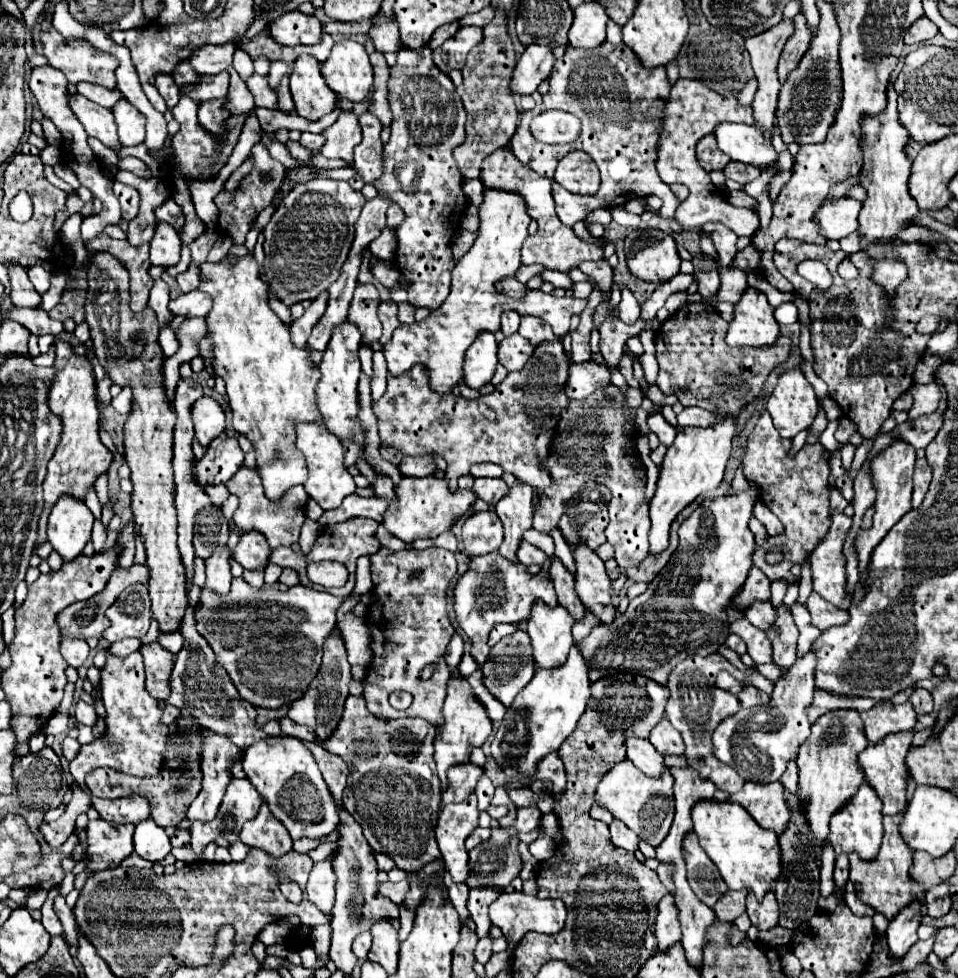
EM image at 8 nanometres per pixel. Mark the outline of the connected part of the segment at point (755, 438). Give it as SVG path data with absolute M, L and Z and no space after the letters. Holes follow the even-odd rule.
M767 411L761 413L759 423L755 425L753 433L749 435L749 445L743 455L743 475L759 485L759 493L763 503L771 509L771 513L785 525L785 531L781 537L767 535L767 541L755 549L753 563L757 569L761 569L767 579L773 581L785 581L787 585L799 583L801 577L795 577L789 573L791 565L803 565L805 559L809 559L811 551L823 541L823 535L831 527L831 515L829 515L829 489L827 489L827 477L829 477L829 465L821 455L821 445L805 445L793 459L789 459L791 441L779 437L777 429L771 423L771 417ZM773 547L781 547L785 559L779 565L767 565L765 553Z

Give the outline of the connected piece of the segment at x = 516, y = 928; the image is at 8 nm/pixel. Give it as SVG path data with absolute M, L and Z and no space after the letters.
M501 893L489 907L489 919L503 931L511 949L521 941L521 937L527 931L537 931L537 933L547 933L547 935L559 933L565 925L565 917L567 917L567 907L563 905L563 901L539 899L525 893Z

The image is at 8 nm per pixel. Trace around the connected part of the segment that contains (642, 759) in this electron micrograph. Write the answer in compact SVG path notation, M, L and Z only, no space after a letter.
M629 737L627 739L627 757L641 769L647 777L661 777L671 767L665 765L663 755L655 751L655 747L647 739Z

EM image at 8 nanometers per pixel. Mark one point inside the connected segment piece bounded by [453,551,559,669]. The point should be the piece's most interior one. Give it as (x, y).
(492, 591)

